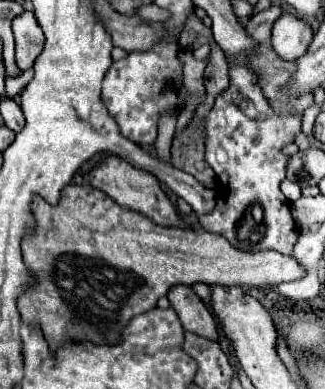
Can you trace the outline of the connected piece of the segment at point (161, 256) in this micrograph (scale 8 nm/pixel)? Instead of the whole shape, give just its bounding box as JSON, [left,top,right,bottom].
[18,183,306,351]

